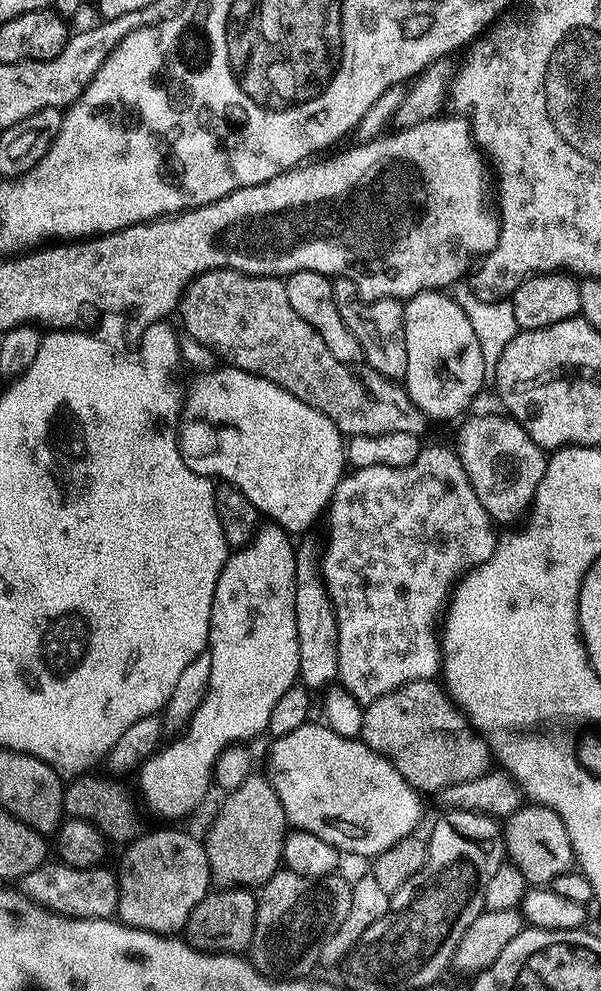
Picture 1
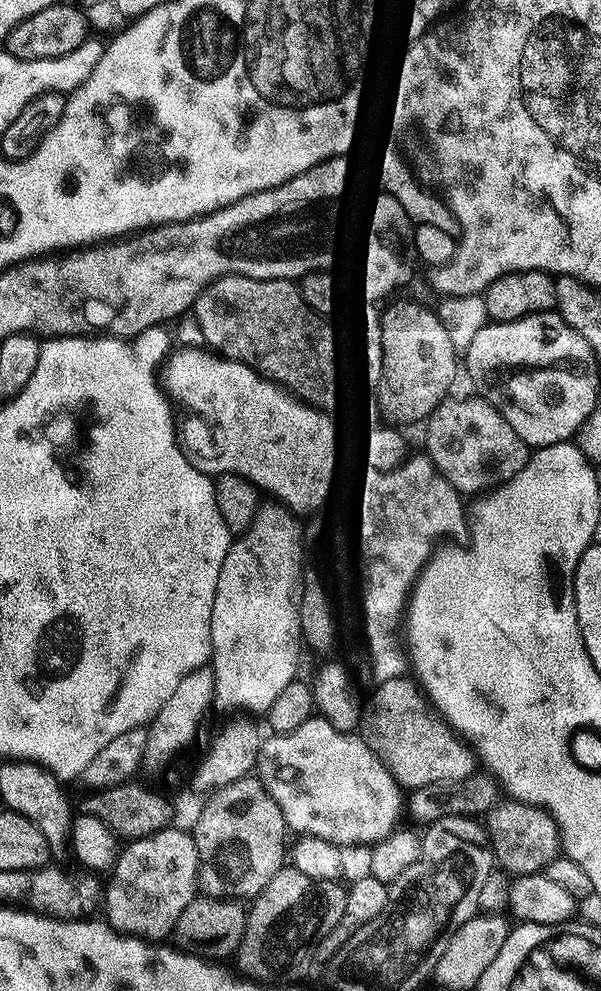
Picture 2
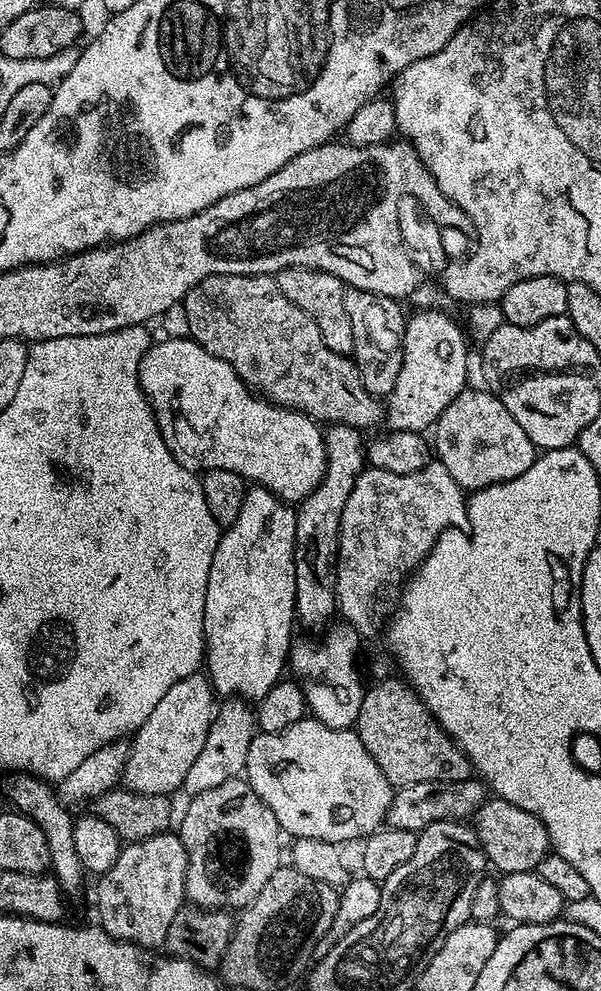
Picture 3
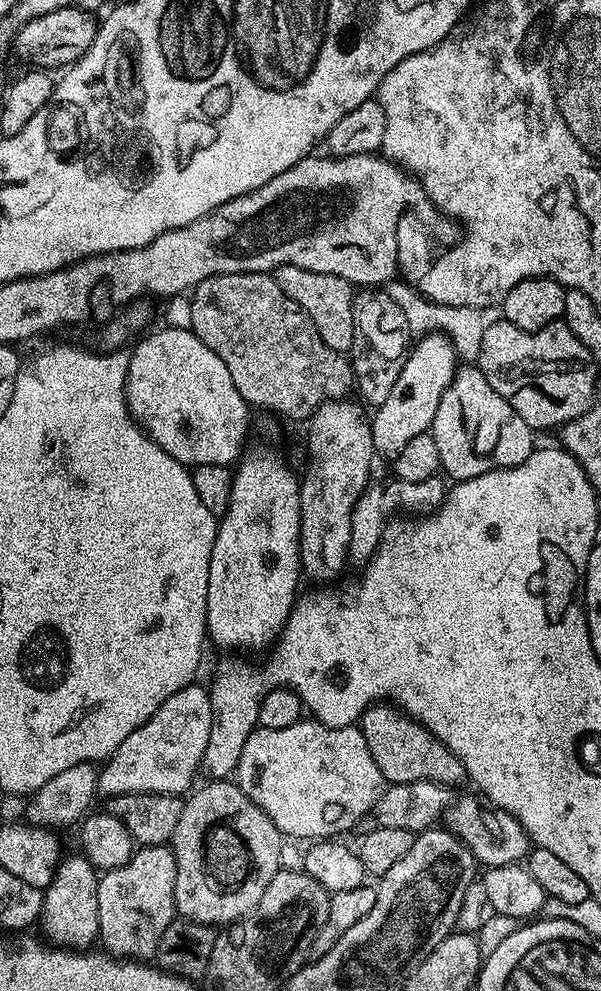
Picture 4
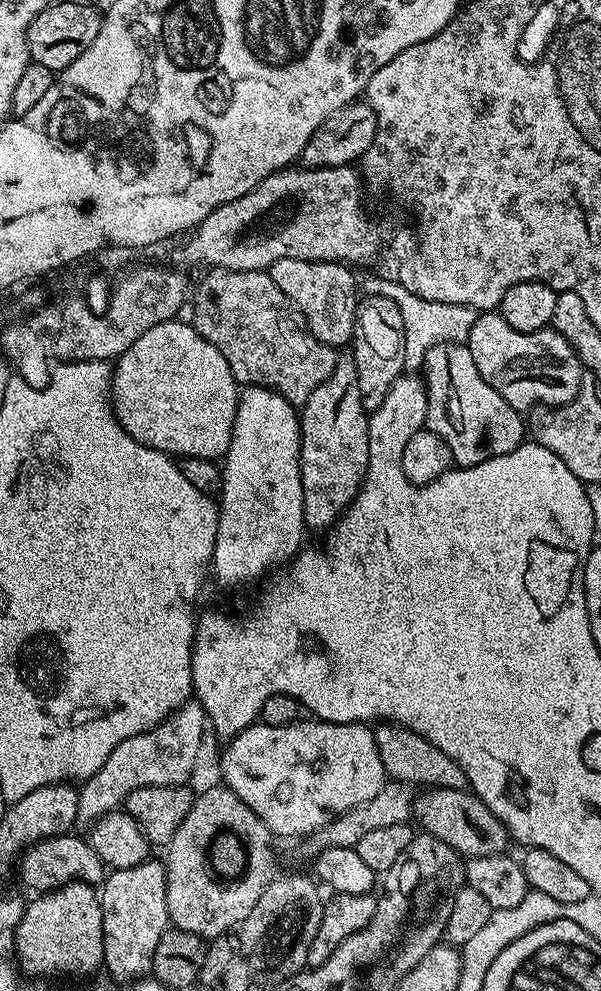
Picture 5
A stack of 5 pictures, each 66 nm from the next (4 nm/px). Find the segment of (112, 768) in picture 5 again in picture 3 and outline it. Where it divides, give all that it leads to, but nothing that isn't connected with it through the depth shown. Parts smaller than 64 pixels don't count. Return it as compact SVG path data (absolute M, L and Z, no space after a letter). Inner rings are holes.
M203 671L182 678L182 682L174 682L166 698L154 706L150 718L142 722L131 739L122 777L123 787L131 792L155 796L168 796L176 791L179 793L184 787L186 774L190 774L190 766L198 762L198 754L202 754L202 746L206 746L206 734L217 707L217 693L211 679Z

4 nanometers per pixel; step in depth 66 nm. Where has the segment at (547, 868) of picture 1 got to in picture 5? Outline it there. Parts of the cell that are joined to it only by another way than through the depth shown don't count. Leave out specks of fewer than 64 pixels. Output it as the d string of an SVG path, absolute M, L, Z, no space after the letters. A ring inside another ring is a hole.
M430 788L421 791L414 800L414 820L429 836L449 844L461 857L498 856L510 844L504 824L478 799L475 792L459 788Z

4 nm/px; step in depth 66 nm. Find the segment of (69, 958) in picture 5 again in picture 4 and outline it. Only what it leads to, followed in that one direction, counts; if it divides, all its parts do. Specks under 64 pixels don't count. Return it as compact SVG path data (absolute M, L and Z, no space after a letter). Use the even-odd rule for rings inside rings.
M65 855L56 868L56 873L52 875L52 880L47 888L43 889L44 905L40 911L38 928L41 928L43 939L49 945L59 946L61 948L70 948L73 950L88 950L97 943L100 927L98 926L98 886L100 885L100 876L98 869L83 856Z

